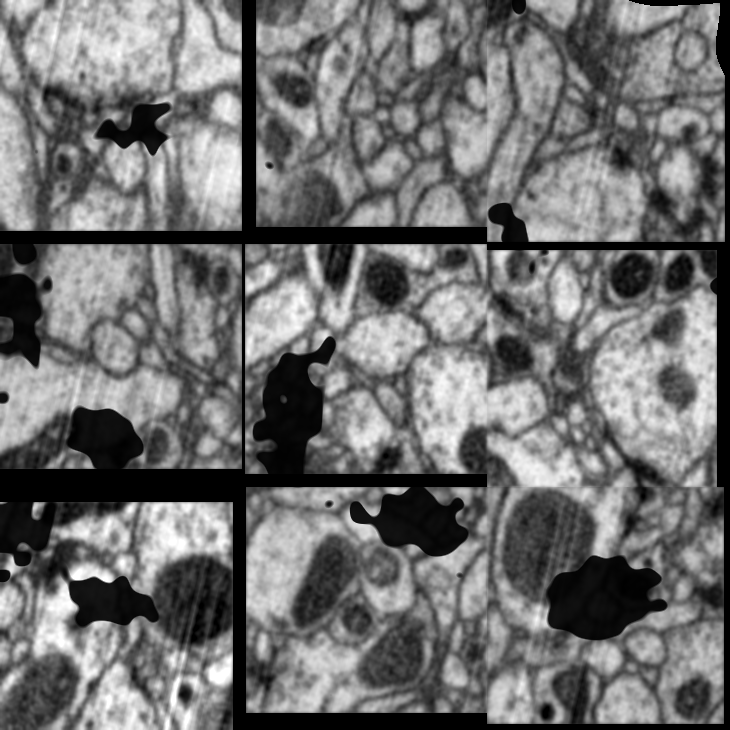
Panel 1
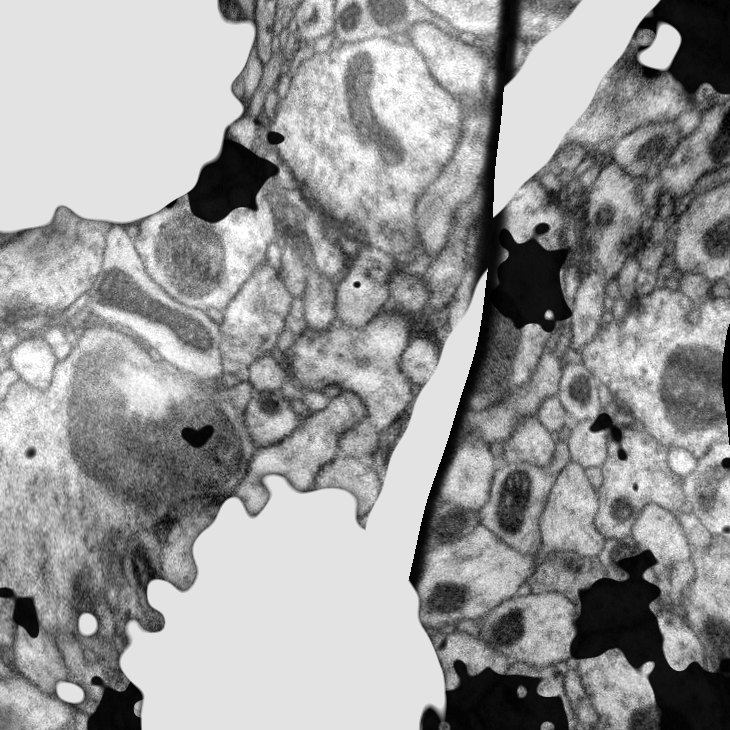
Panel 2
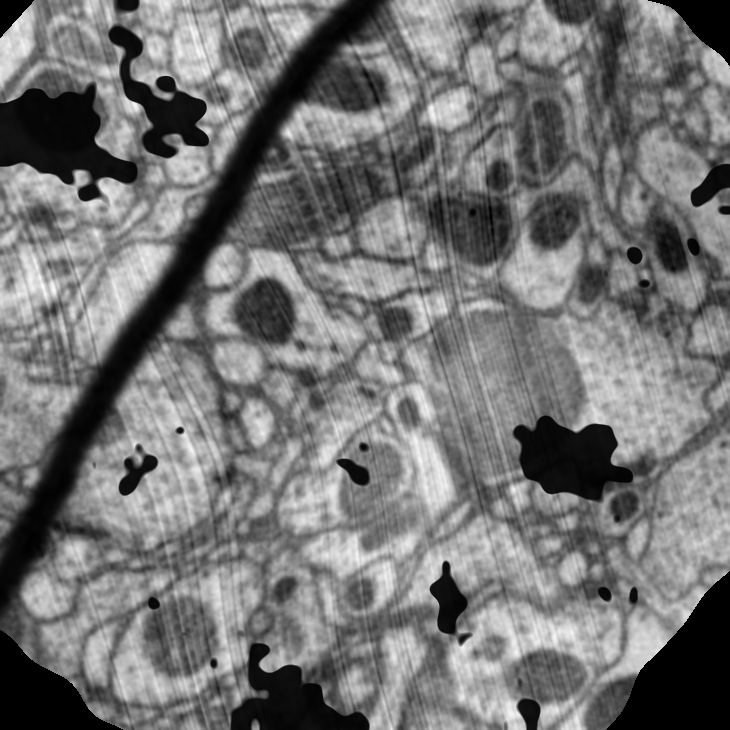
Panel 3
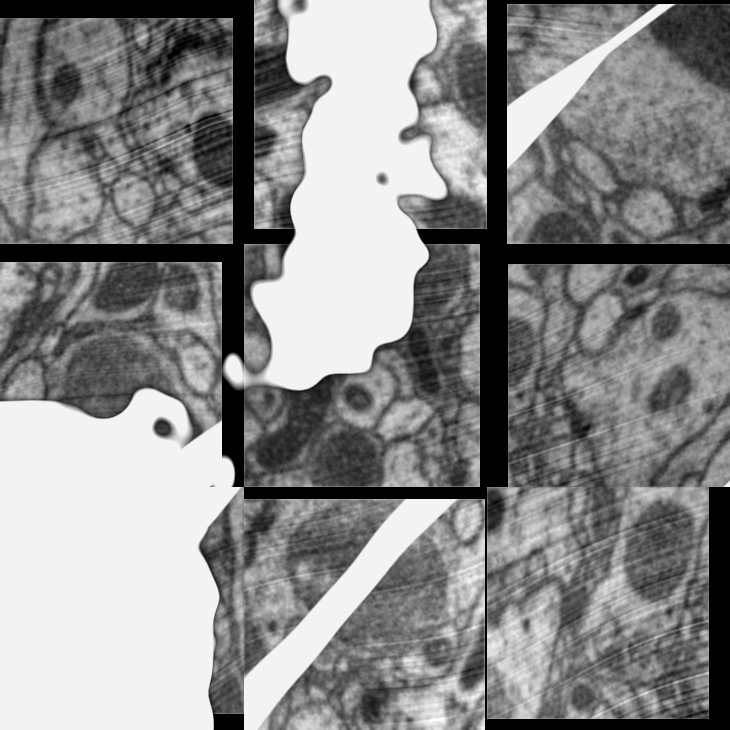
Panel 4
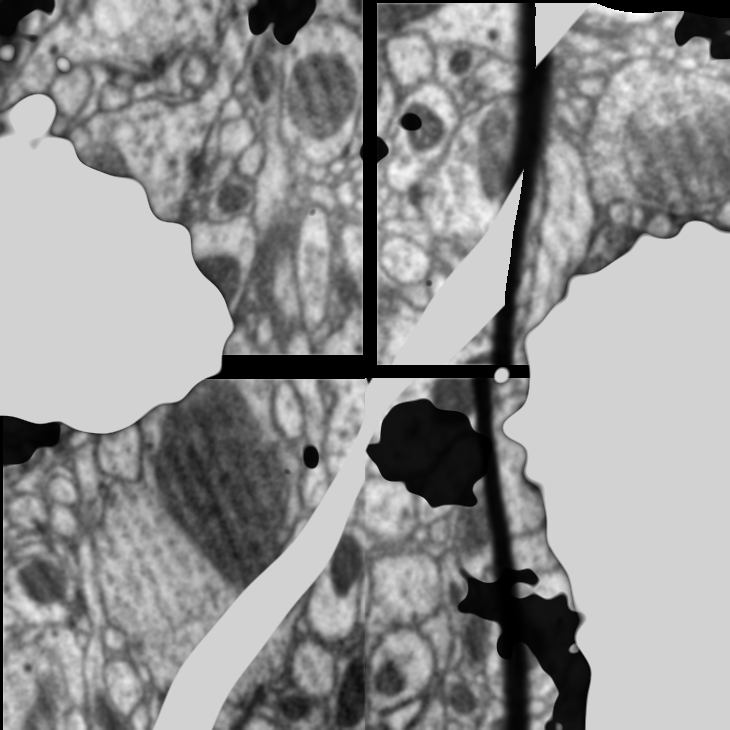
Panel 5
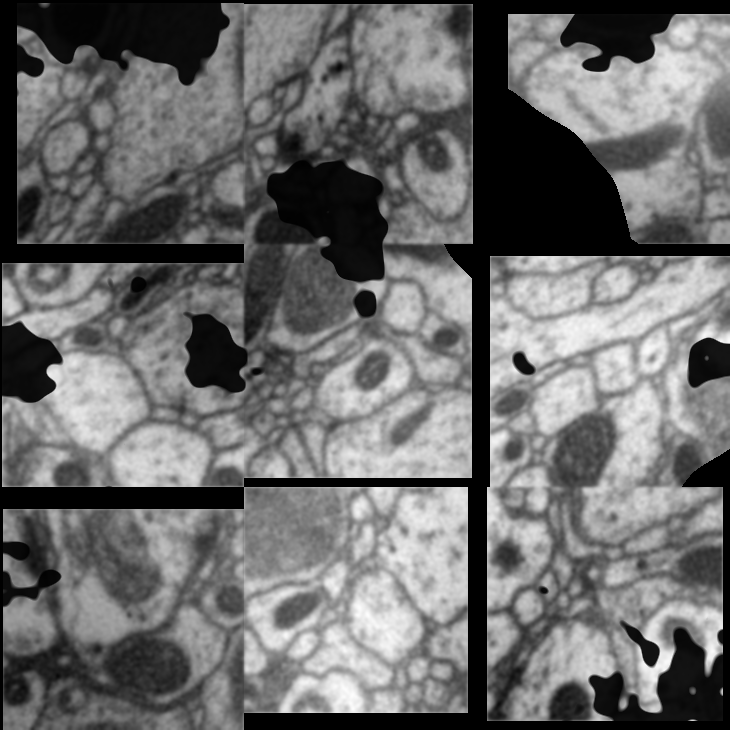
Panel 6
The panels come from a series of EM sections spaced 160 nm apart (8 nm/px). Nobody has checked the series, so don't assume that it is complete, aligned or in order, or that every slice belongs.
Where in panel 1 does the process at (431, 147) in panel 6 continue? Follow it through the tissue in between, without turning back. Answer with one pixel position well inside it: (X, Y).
(125, 159)

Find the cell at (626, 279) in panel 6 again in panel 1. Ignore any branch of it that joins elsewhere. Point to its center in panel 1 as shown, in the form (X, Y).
(645, 648)

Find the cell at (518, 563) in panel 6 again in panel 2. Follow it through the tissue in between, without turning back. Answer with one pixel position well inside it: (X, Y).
(360, 359)

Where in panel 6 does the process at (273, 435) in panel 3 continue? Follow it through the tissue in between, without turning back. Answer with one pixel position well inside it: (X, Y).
(271, 470)

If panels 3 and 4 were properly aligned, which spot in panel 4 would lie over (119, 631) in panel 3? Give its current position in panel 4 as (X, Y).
(703, 496)

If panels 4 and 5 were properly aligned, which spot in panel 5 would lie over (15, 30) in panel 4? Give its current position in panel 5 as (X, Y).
(531, 291)

